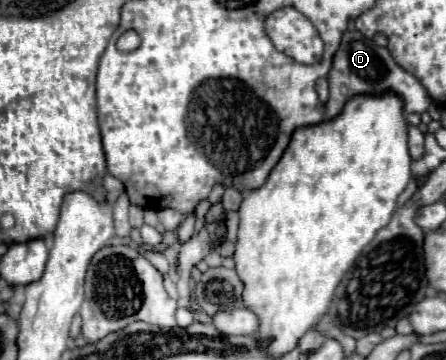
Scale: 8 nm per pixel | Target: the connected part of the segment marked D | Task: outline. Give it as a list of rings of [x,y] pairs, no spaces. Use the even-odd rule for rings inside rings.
[[[346,31],[340,49],[334,57],[334,67],[330,71],[330,99],[326,103],[326,119],[334,119],[342,113],[344,105],[358,95],[384,95],[396,93],[404,103],[404,113],[424,113],[430,105],[426,89],[420,85],[412,73],[396,65],[392,53],[386,47],[378,47],[372,39],[366,39],[358,31]]]

